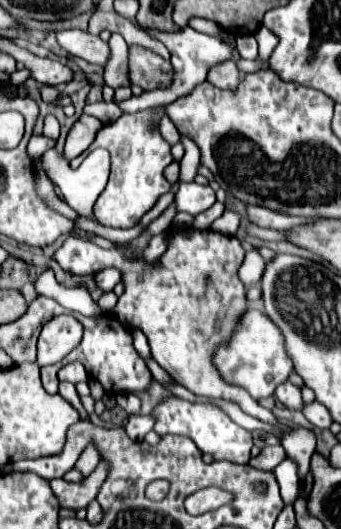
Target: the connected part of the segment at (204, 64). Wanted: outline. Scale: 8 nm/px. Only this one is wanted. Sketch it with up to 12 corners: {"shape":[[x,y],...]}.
{"shape":[[192,27],[144,29],[166,45],[174,65],[170,89],[144,91],[124,113],[166,107],[206,81],[208,69],[232,59],[220,37]]}

